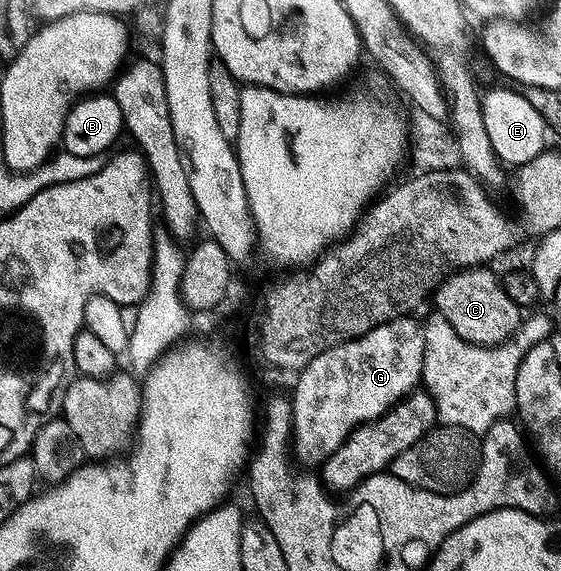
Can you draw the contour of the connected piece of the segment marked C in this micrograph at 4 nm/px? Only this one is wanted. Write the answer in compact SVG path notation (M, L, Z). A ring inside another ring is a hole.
M489 266L463 267L447 274L432 292L433 310L456 329L464 341L479 343L481 347L495 347L510 339L520 330L524 318L523 308L508 297L502 288L502 280L490 272Z

